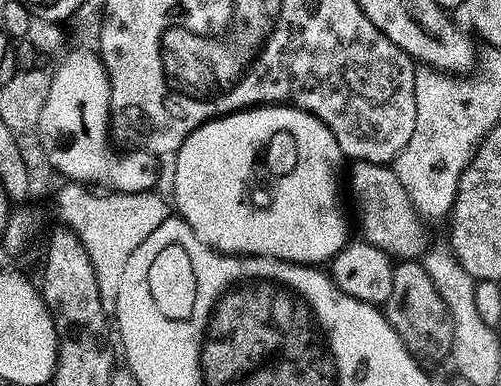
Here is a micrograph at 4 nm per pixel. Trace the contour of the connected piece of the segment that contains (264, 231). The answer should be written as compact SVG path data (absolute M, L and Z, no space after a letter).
M253 106L251 110L239 110L221 118L212 118L204 122L186 140L174 155L176 167L172 170L172 198L174 210L179 217L198 236L198 240L205 242L210 249L218 250L222 254L235 254L237 256L251 256L253 258L277 258L283 262L298 262L301 264L324 264L331 260L343 246L350 241L348 235L348 218L344 215L344 206L340 203L340 190L342 194L342 174L340 178L340 165L346 162L344 153L338 148L338 140L314 115L307 114L296 106Z

